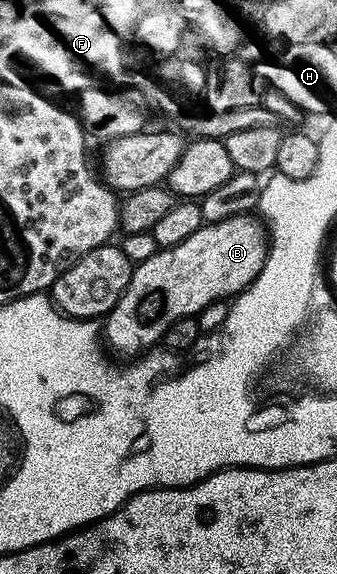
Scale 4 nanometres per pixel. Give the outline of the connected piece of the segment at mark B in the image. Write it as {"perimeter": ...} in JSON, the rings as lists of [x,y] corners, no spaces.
{"perimeter":[[[248,213],[218,222],[206,222],[195,232],[191,232],[191,236],[183,240],[183,244],[158,248],[151,260],[143,260],[143,264],[134,266],[131,284],[127,284],[123,296],[119,296],[115,308],[104,319],[105,326],[103,322],[103,338],[108,349],[114,355],[122,354],[125,357],[122,359],[136,359],[150,348],[156,347],[175,320],[192,318],[203,312],[207,304],[224,302],[243,293],[259,276],[265,258],[269,255],[266,227],[253,217],[252,213]]]}

